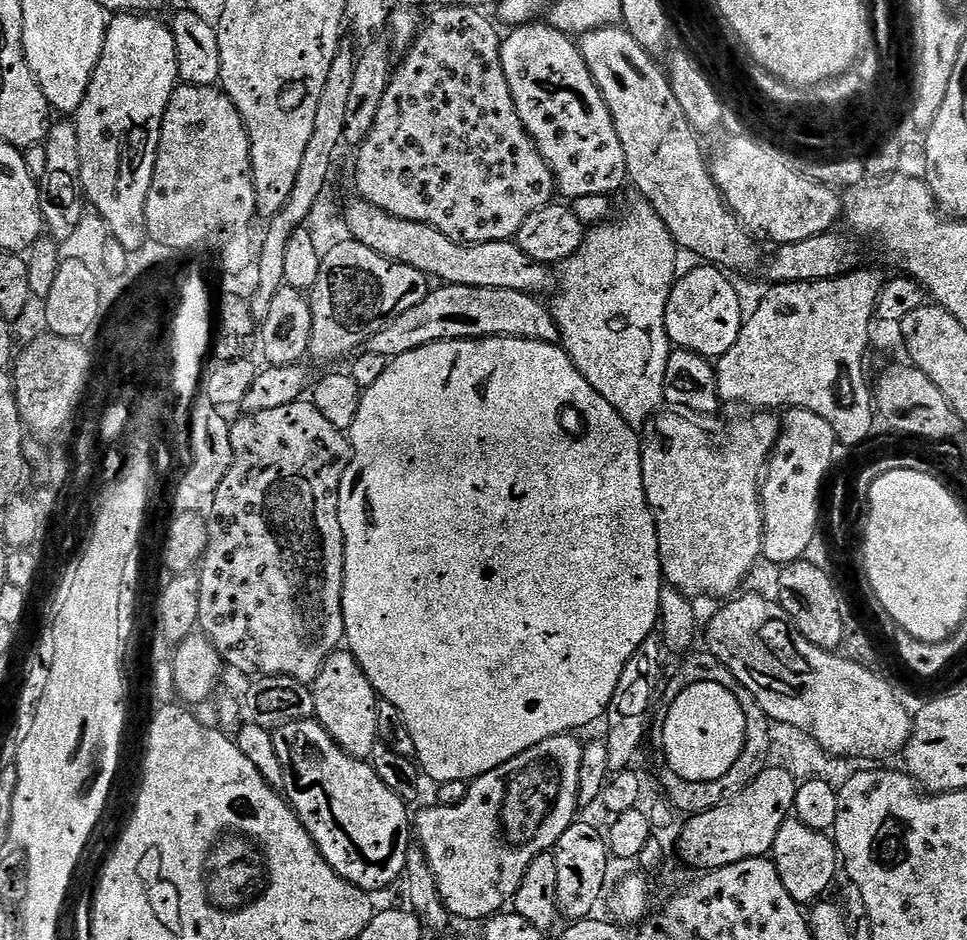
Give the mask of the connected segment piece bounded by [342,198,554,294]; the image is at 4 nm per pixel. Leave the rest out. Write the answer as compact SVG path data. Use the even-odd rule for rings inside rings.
M353 198L346 206L344 204L342 215L351 239L362 242L362 246L370 246L370 250L374 250L374 254L382 254L382 258L402 266L414 266L414 270L440 284L509 288L533 294L544 294L540 292L553 287L553 269L542 262L534 262L534 258L528 254L522 254L522 250L518 250L512 240L481 244L450 242L450 238L434 230L434 226L398 218L359 198Z

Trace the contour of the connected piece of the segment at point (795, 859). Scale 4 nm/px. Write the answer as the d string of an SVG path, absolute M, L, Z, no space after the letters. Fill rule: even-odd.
M794 816L778 830L770 858L786 892L801 906L819 901L840 870L839 852L835 839L825 832L812 830Z

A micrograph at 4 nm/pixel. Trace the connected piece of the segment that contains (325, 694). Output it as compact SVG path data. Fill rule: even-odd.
M337 650L322 666L318 678L311 685L316 707L315 719L334 738L336 745L357 760L368 760L378 743L378 697L372 688L370 678L362 666L347 650Z

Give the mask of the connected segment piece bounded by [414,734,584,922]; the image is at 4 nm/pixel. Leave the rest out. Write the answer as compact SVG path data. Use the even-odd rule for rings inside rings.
M575 735L546 738L538 746L530 746L518 758L510 758L502 766L482 774L468 785L466 798L458 806L437 803L436 808L424 808L414 816L414 836L418 846L430 862L430 870L440 891L440 902L449 913L464 920L487 921L505 911L515 897L518 886L534 858L543 852L552 852L566 834L566 830L577 823L576 808L581 807L578 798L578 774L582 770L584 744L576 741Z

